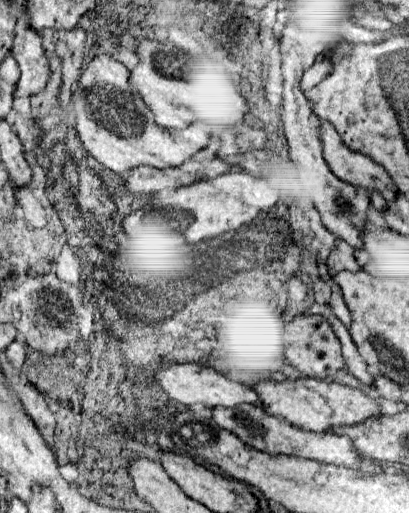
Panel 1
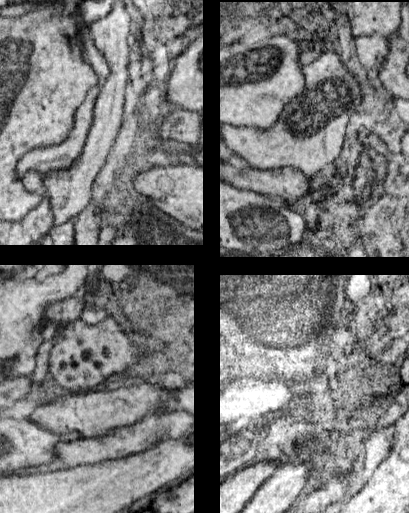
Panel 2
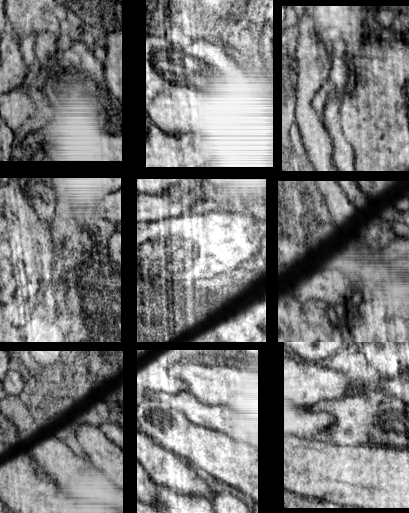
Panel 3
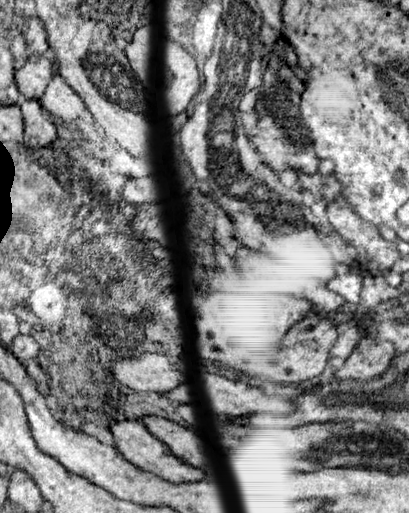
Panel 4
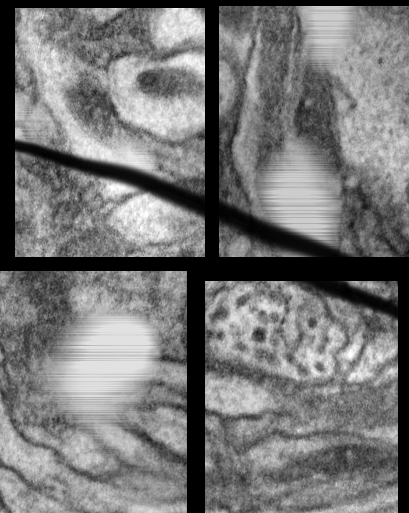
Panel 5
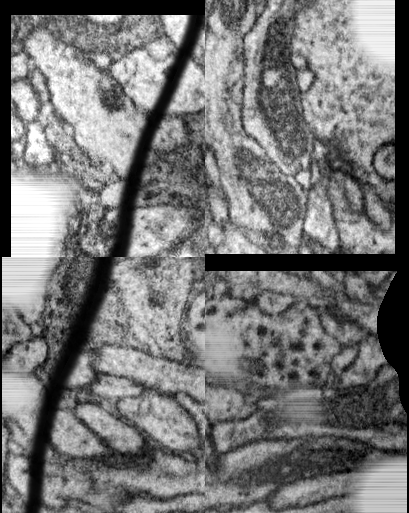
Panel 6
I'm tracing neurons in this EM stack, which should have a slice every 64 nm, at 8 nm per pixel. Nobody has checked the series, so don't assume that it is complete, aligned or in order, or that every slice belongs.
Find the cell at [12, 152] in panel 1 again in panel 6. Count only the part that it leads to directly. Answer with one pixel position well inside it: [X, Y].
[38, 154]

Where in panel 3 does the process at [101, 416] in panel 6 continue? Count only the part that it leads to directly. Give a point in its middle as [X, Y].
[164, 467]

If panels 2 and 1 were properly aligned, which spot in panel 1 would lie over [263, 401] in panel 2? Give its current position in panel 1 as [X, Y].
[160, 383]

